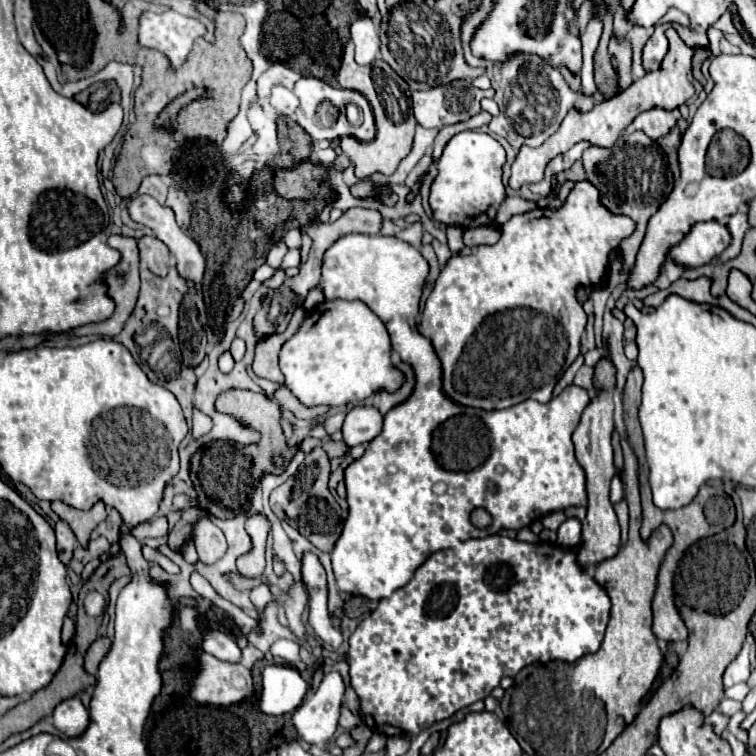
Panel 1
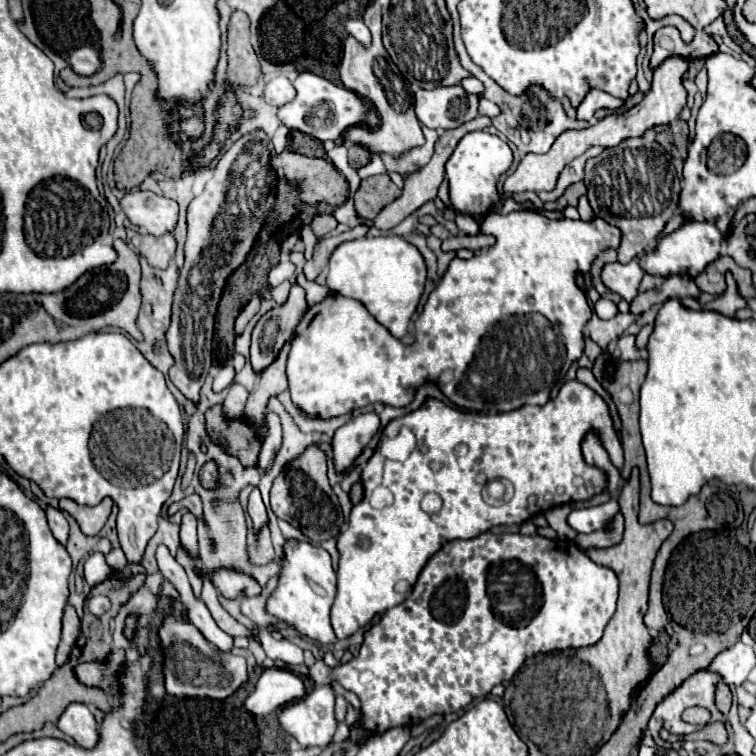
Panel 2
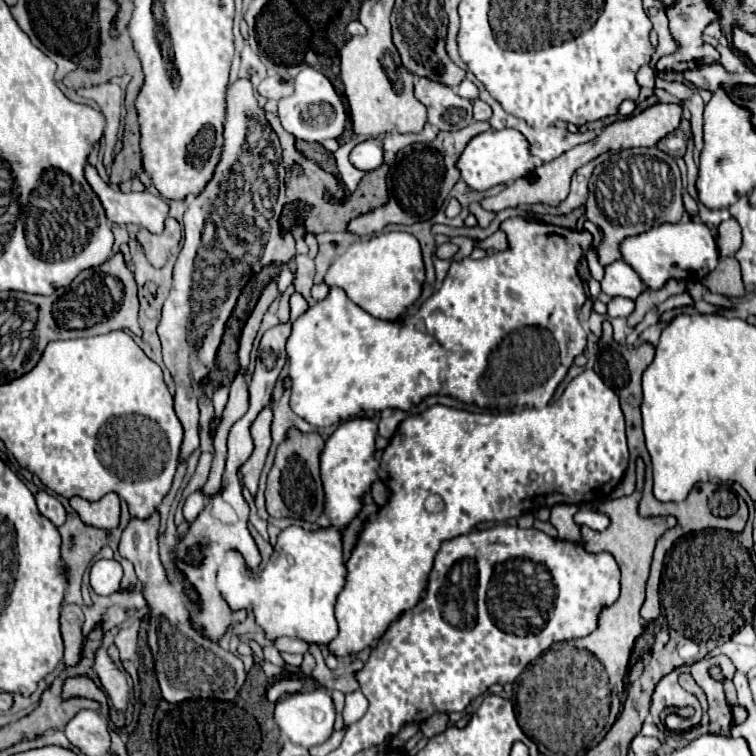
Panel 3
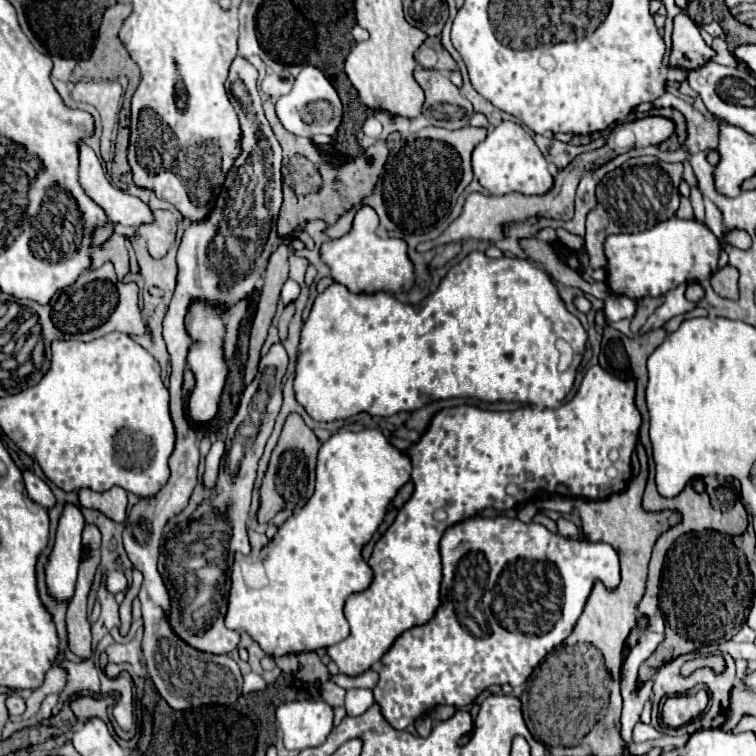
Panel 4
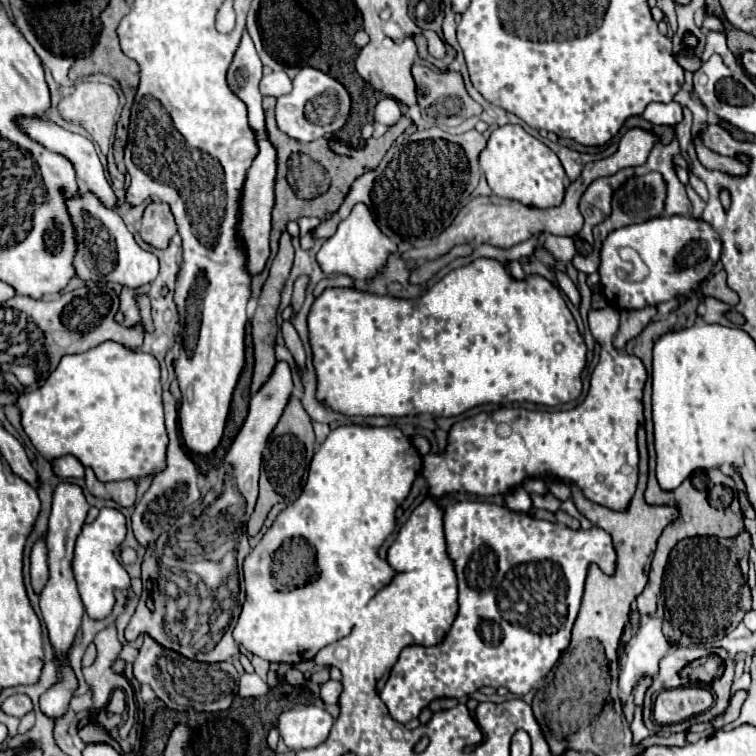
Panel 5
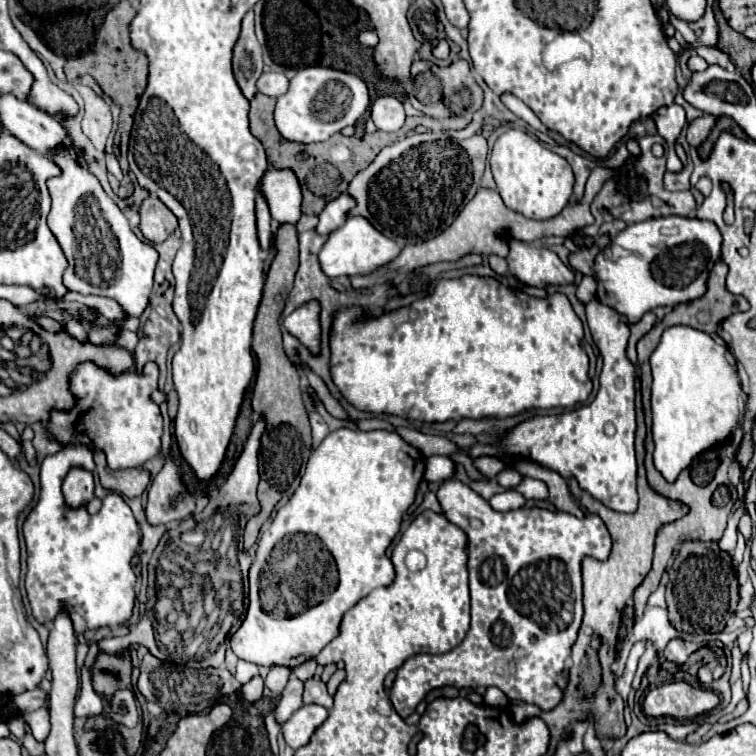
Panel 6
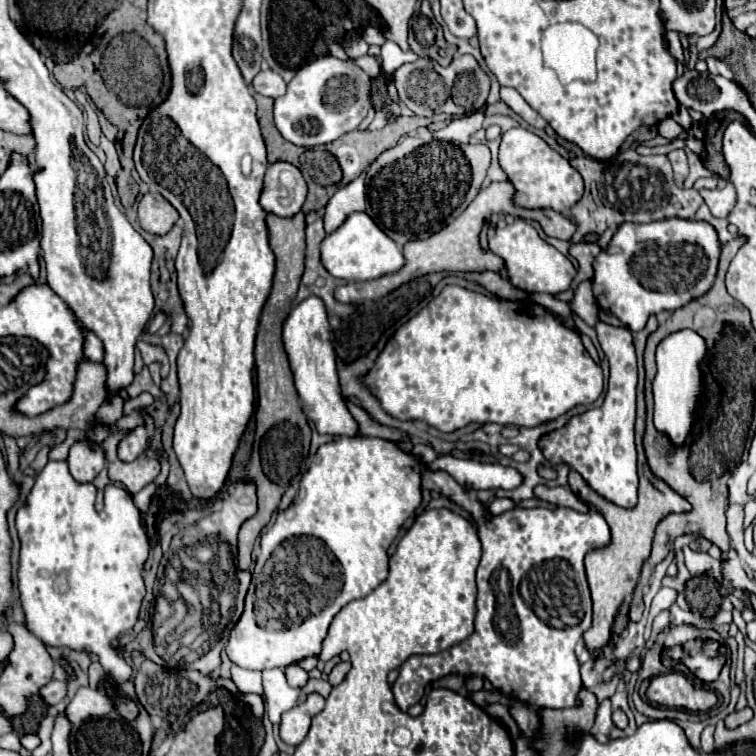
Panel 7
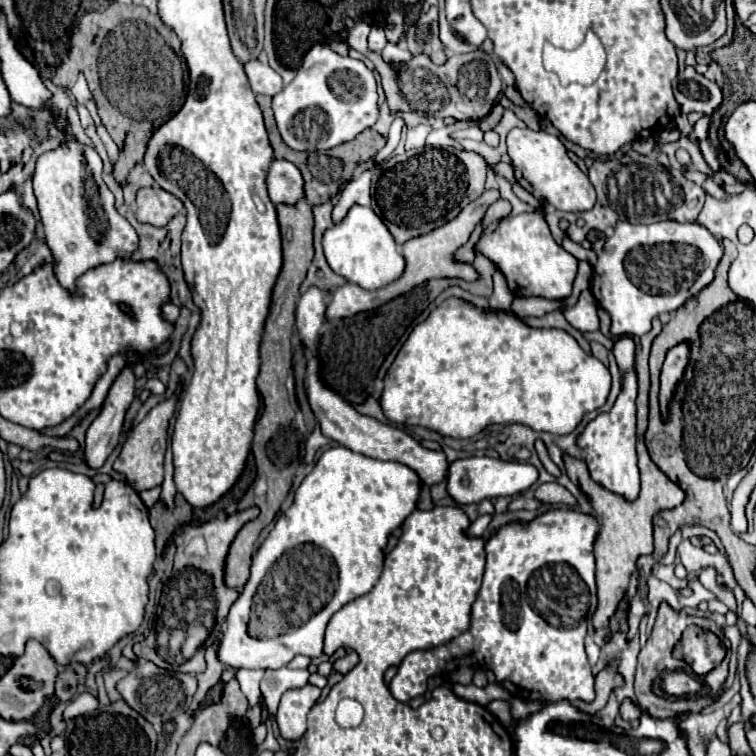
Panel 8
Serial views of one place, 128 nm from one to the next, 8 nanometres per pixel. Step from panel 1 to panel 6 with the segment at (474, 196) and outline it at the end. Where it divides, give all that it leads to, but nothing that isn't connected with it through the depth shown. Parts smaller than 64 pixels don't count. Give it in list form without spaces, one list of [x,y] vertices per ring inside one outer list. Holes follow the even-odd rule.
[[[510,128],[502,136],[498,136],[490,154],[490,166],[504,204],[528,218],[552,218],[568,204],[572,196],[574,174],[570,164],[562,156],[544,148],[524,130]]]

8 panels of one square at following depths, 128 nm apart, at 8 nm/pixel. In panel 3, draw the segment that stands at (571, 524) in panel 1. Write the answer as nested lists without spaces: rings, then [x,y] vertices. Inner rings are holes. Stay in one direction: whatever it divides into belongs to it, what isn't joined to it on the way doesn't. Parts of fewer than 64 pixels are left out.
[[[578,510],[574,514],[574,520],[576,520],[578,526],[588,526],[588,528],[592,528],[596,532],[602,532],[610,524],[608,516],[604,516],[602,512],[596,512],[596,510]]]

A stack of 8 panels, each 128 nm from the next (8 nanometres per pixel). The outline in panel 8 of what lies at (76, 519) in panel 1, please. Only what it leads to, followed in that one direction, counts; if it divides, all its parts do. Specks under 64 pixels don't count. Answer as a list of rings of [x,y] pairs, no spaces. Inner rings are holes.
[[[178,392],[172,398],[154,406],[146,414],[146,418],[130,430],[130,434],[128,434],[128,438],[126,438],[118,458],[114,462],[114,470],[124,474],[126,482],[136,492],[144,492],[144,490],[150,490],[150,488],[162,484],[162,478],[164,478],[162,460],[164,460],[164,450],[166,450],[166,428],[168,428],[168,420],[170,420],[170,416],[174,412],[174,406],[176,406],[176,396],[178,396]]]

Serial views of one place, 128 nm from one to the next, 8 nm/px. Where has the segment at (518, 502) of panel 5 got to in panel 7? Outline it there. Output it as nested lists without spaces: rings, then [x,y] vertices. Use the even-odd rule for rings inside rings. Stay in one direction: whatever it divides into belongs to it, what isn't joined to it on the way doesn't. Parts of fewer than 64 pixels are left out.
[[[496,498],[490,506],[488,506],[488,510],[490,510],[490,514],[502,514],[502,512],[506,512],[506,510],[512,510],[516,506],[516,502],[512,500],[512,498]]]

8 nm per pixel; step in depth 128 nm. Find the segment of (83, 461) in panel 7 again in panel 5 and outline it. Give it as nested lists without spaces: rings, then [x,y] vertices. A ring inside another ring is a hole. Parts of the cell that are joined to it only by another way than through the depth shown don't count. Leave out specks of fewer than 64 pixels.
[[[58,484],[52,498],[52,514],[50,514],[50,526],[48,526],[48,584],[40,592],[40,610],[48,628],[48,636],[54,644],[56,654],[66,654],[74,642],[74,634],[80,628],[80,618],[84,614],[84,604],[80,600],[76,580],[72,576],[72,556],[74,556],[74,544],[80,534],[80,528],[84,526],[88,502],[82,494],[82,488],[74,484]],[[64,664],[62,666],[62,672],[60,672],[60,682],[56,686],[52,686],[48,692],[42,694],[40,698],[40,708],[46,716],[60,716],[64,714],[66,706],[68,706],[68,700],[72,698],[72,692],[76,688],[76,676],[72,674],[70,666]]]

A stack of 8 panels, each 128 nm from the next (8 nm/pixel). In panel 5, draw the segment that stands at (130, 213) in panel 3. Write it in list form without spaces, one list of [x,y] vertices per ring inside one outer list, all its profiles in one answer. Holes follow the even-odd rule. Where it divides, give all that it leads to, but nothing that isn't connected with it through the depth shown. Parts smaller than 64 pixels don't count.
[[[20,118],[20,120],[18,120],[18,126],[20,126],[30,138],[34,138],[36,142],[40,142],[40,144],[46,146],[48,150],[58,152],[58,154],[64,154],[64,156],[74,164],[76,176],[78,176],[78,182],[82,184],[82,188],[88,188],[88,192],[92,192],[106,208],[116,210],[118,198],[116,198],[114,190],[110,188],[110,184],[108,184],[108,180],[106,180],[106,174],[104,174],[104,168],[102,168],[102,164],[100,164],[100,158],[98,158],[98,154],[96,154],[96,148],[94,148],[94,144],[92,144],[88,138],[84,138],[84,136],[80,136],[80,134],[74,134],[74,132],[68,132],[68,130],[56,126],[54,122],[46,120],[46,118]]]

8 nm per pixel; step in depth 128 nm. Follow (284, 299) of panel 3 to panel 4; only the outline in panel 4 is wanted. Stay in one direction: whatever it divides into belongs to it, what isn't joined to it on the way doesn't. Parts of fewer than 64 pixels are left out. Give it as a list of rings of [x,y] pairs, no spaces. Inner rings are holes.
[[[294,302],[284,306],[284,312],[282,312],[280,320],[278,320],[278,334],[280,334],[280,338],[286,338],[286,330],[288,330],[288,322],[292,318],[292,314],[294,314]]]

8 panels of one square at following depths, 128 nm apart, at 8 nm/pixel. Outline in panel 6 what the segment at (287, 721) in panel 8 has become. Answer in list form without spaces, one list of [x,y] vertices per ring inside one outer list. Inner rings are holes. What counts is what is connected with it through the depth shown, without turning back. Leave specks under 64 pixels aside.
[[[306,704],[298,708],[290,716],[290,720],[282,726],[282,734],[288,746],[298,750],[304,744],[308,744],[308,740],[312,738],[312,732],[316,732],[316,728],[320,728],[320,724],[324,724],[326,718],[328,718],[328,710],[324,706]]]

